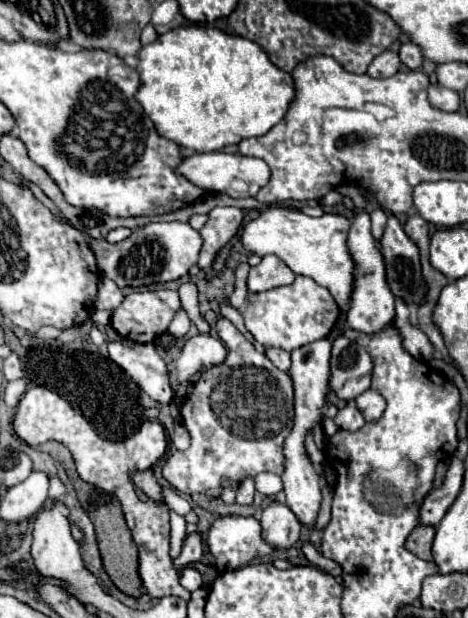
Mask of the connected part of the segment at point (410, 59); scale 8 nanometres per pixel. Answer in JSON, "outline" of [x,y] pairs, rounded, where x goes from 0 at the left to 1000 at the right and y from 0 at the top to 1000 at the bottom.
{"outline":[[[870,68],[870,71],[857,74],[853,94],[857,94],[857,100],[861,100],[874,113],[891,113],[891,110],[900,107],[900,100],[904,100],[900,81],[895,81],[887,71],[878,71],[878,68]]]}

